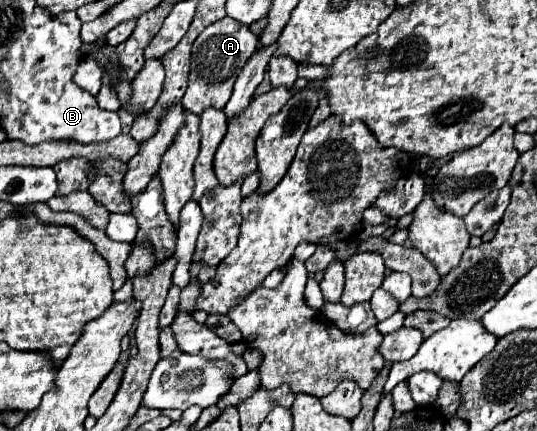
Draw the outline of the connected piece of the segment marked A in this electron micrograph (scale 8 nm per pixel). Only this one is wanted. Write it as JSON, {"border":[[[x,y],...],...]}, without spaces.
{"border":[[[223,18],[213,26],[207,26],[193,44],[191,52],[191,74],[189,86],[183,96],[183,108],[201,114],[205,108],[223,108],[229,102],[229,94],[233,94],[233,78],[241,72],[241,66],[251,58],[257,50],[257,38],[253,32],[233,18]]]}

